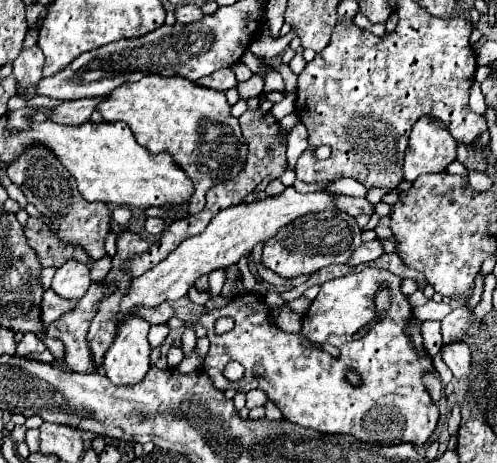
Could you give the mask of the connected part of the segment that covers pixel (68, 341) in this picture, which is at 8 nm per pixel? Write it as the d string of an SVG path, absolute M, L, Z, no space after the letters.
M92 283L82 299L78 299L76 307L70 313L58 317L58 321L46 327L46 335L60 339L66 345L66 365L78 373L94 373L94 361L90 355L90 347L86 343L86 333L90 321L94 319L100 301L116 291L116 285Z

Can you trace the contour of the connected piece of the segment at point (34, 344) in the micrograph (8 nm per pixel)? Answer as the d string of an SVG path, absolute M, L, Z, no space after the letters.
M26 333L22 337L22 341L18 343L18 349L16 349L16 355L20 357L26 357L26 355L32 355L32 353L42 353L46 349L44 341L40 341L34 333Z

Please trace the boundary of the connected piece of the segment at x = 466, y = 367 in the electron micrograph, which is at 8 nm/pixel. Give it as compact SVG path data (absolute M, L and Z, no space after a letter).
M454 341L452 345L442 345L442 361L450 367L456 379L468 379L472 373L472 363L470 363L470 349L462 341Z

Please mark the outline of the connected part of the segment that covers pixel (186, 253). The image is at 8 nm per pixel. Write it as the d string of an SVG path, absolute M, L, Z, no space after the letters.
M290 187L276 197L266 197L262 201L240 203L240 205L222 209L200 235L188 237L154 269L132 279L130 289L120 301L116 323L122 323L122 319L130 315L134 307L158 307L162 301L174 301L184 297L198 277L210 275L216 269L226 269L230 265L236 265L244 253L250 253L258 241L268 241L270 237L274 237L282 225L288 225L290 221L310 211L324 211L324 209L336 211L332 199L334 195L326 191L314 191L314 193L302 195L294 187Z

